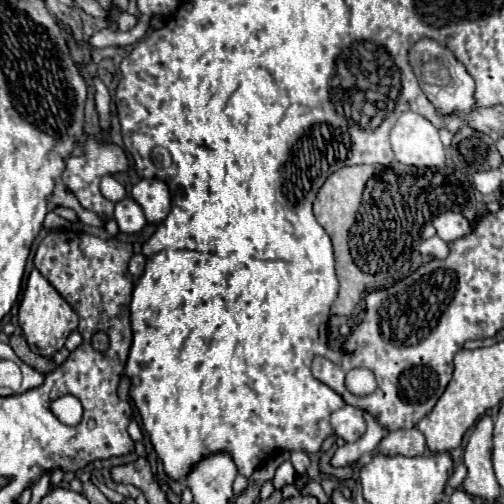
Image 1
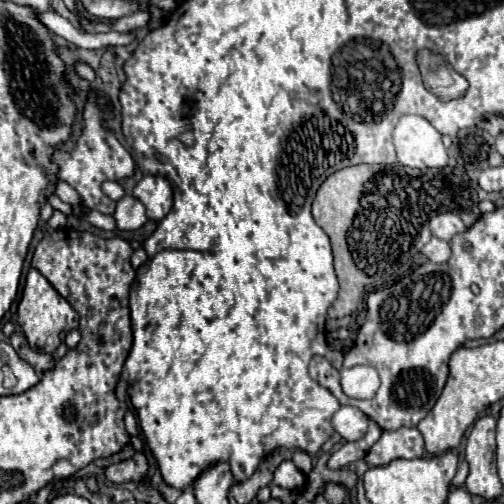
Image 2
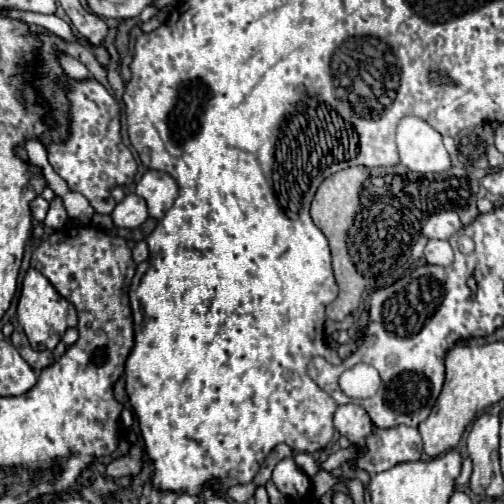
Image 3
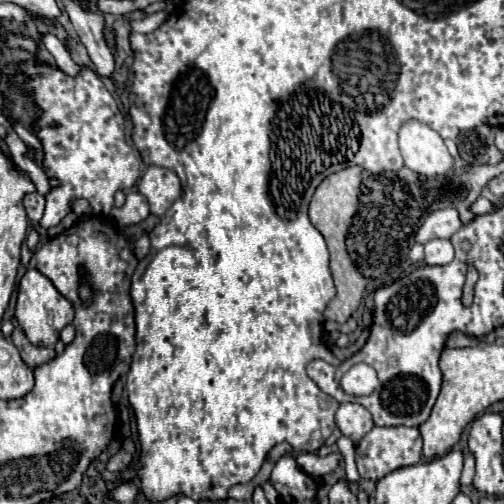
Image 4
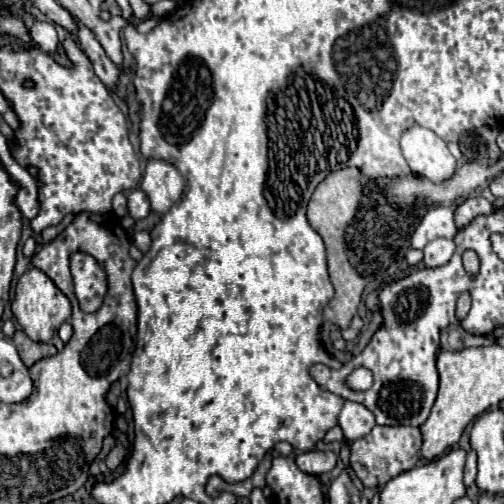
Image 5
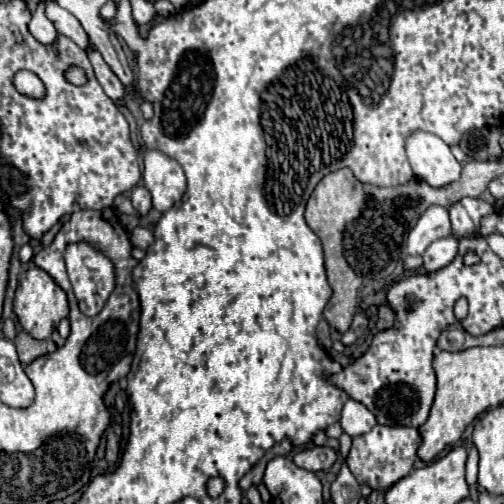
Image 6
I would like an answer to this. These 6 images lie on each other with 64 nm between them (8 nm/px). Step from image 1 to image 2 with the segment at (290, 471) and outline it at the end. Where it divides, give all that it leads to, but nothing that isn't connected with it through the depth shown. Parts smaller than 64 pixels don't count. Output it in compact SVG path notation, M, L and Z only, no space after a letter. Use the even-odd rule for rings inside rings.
M284 460L274 472L274 484L290 490L300 490L304 486L306 476L292 464L292 460Z

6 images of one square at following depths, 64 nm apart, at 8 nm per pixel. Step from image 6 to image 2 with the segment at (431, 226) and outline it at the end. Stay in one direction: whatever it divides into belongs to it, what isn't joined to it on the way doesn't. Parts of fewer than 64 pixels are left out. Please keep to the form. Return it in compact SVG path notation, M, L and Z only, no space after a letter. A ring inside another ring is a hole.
M444 212L444 214L440 214L440 216L434 216L432 220L430 220L430 228L432 228L432 234L436 236L436 238L442 238L442 240L452 240L452 236L456 236L456 234L462 234L464 230L468 230L466 226L464 226L464 222L456 216L456 214L452 214L452 212Z

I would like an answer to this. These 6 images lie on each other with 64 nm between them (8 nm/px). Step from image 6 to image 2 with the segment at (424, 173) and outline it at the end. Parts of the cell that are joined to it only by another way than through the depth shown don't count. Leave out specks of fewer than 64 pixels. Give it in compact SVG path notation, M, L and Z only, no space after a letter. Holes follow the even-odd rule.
M406 114L394 128L394 146L398 154L398 162L410 168L444 168L448 164L448 154L442 144L442 134L422 116Z

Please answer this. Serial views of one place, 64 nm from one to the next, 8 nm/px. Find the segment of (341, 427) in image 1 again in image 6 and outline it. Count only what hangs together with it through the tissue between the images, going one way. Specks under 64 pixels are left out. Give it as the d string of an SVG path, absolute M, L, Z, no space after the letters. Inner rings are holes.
M348 400L342 408L340 424L348 436L356 438L356 436L362 436L364 432L370 432L376 424L376 418L364 404L360 404L356 400Z

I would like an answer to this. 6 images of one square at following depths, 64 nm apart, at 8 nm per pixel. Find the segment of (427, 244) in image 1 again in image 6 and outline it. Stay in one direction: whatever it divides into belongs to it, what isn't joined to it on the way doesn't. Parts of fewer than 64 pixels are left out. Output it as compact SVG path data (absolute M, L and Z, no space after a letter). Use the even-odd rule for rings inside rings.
M448 236L448 238L440 238L436 242L432 242L426 252L422 254L424 256L424 268L428 272L434 272L434 270L440 270L444 268L446 264L450 264L454 260L458 252L458 240Z

